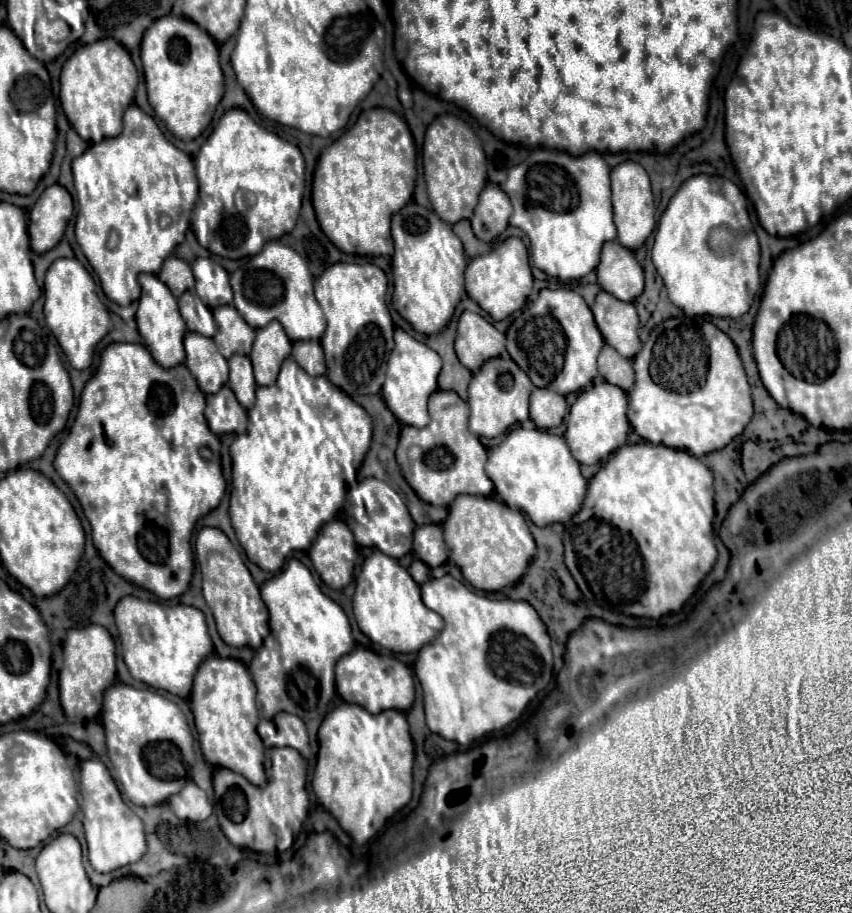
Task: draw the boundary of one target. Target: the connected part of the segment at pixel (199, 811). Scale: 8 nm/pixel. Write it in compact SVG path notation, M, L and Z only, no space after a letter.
M187 782L187 786L175 796L171 796L167 804L183 820L199 822L211 816L211 804L207 800L207 794L195 782Z

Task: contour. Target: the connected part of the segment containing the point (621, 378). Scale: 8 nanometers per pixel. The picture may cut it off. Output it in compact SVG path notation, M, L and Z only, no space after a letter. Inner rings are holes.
M607 344L603 346L603 350L599 354L599 374L609 384L615 384L615 386L623 388L625 392L629 392L633 388L633 382L635 382L631 360L619 356L615 352L615 348L611 348Z

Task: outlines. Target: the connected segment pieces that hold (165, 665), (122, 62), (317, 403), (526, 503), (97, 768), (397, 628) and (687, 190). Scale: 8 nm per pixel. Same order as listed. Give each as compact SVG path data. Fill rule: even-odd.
M125 596L115 606L115 622L121 634L123 660L131 676L153 688L187 698L191 694L195 668L213 654L213 642L209 638L203 612L193 606L157 604Z
M103 38L85 44L73 52L61 70L61 106L85 142L99 142L103 138L119 136L125 108L133 102L137 88L137 68L129 52L113 38Z
M287 358L275 386L257 388L255 406L248 410L248 421L245 434L236 436L230 447L233 468L229 516L247 558L261 570L277 572L291 550L307 550L319 528L339 515L348 488L357 483L357 470L371 444L371 418L325 376L315 378L313 384L313 378L293 358Z
M515 428L511 430L505 440L489 450L489 462L487 462L487 474L495 484L497 496L515 510L525 512L535 526L549 526L553 523L569 522L575 512L581 508L585 490L587 490L587 480L579 472L579 462L571 456L567 442L561 436L553 436L549 432L541 430L525 430L525 428Z
M85 760L81 762L81 778L79 778L79 790L83 796L83 826L85 826L85 838L89 846L89 862L97 872L113 872L121 866L137 862L145 850L145 828L137 814L131 812L131 808L123 802L109 770L101 760Z
M375 550L363 564L361 574L357 576L353 612L359 624L359 630L369 636L375 644L391 652L419 652L423 644L429 644L443 630L443 618L435 616L423 600L419 584L411 574L399 566L399 562L379 550Z
M697 174L691 176L671 198L663 212L653 244L653 264L665 282L669 300L687 316L743 316L759 290L759 242L753 232L747 198L727 178ZM715 226L729 226L737 232L733 254L719 256L709 248L707 236Z

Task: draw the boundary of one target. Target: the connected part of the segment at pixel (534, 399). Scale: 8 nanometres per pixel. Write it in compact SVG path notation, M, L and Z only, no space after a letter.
M535 388L531 392L529 414L539 428L553 428L563 422L563 416L567 414L567 402L557 392L551 392L547 388Z

